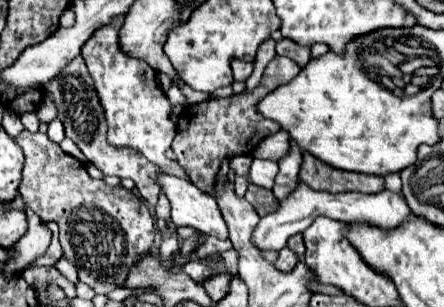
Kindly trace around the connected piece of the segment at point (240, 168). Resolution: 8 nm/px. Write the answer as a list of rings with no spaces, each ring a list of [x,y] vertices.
[[[250,154],[234,156],[234,160],[230,160],[230,170],[234,170],[238,176],[246,176],[250,170],[250,162],[252,162]]]

